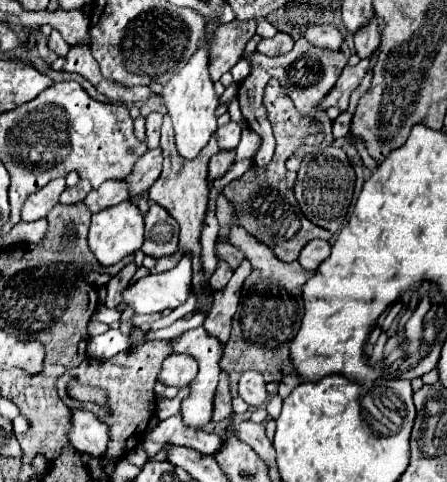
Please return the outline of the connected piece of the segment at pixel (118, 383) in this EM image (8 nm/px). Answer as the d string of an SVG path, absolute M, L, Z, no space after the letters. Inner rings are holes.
M155 340L155 342L147 342L135 348L129 348L129 352L119 352L117 356L109 358L109 360L95 360L95 358L85 358L81 366L73 368L70 374L62 375L57 383L56 388L62 401L69 408L81 408L91 410L101 422L105 422L109 426L109 444L107 444L107 452L103 454L103 460L111 460L117 462L119 458L123 458L127 452L131 452L145 436L145 428L149 424L149 420L155 414L155 378L159 374L161 362L171 354L169 342L167 340ZM71 380L79 380L85 384L93 384L99 388L105 388L109 394L109 404L111 404L111 412L107 414L103 408L99 408L97 404L90 402L79 402L71 398L66 391L67 384Z

